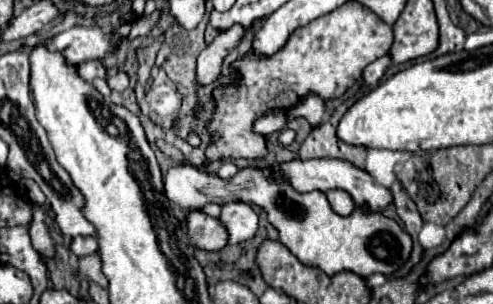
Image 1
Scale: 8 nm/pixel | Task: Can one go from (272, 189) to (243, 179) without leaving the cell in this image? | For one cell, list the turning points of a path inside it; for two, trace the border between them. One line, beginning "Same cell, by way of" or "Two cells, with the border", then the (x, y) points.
Same cell, by way of (246, 176)

